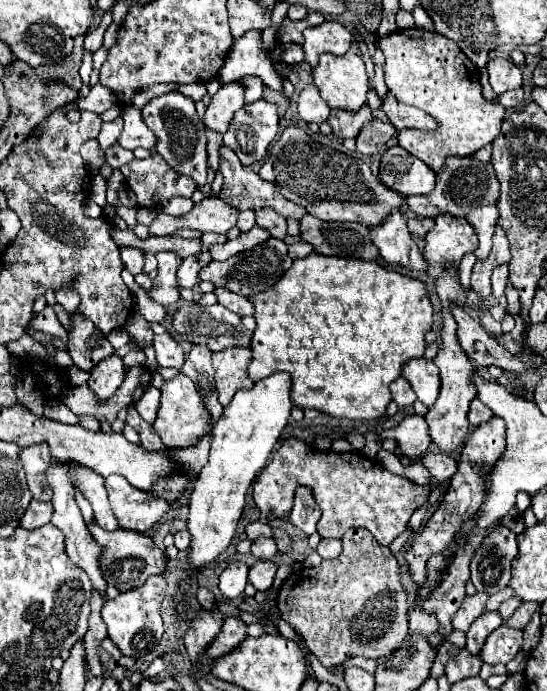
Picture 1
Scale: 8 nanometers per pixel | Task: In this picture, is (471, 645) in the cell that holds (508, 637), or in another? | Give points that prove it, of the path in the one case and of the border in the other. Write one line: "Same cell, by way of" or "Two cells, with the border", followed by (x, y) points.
Two cells, with the border (480, 656), (487, 637), (503, 624)

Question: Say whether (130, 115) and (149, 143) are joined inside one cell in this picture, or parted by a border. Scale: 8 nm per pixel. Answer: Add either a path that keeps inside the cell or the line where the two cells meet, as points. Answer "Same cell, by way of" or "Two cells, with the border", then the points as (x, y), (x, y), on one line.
Same cell, by way of (149, 141)

